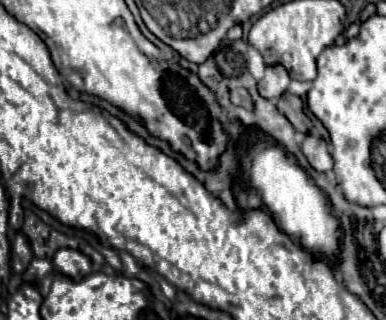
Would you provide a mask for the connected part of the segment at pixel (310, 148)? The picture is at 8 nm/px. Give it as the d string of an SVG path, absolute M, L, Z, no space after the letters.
M310 130L306 134L306 138L304 138L304 142L302 142L300 148L302 148L302 152L304 152L304 156L306 156L306 160L310 162L312 168L316 168L318 172L332 170L334 162L332 162L330 152L326 150L326 142L324 142L324 138L316 136L314 130Z

